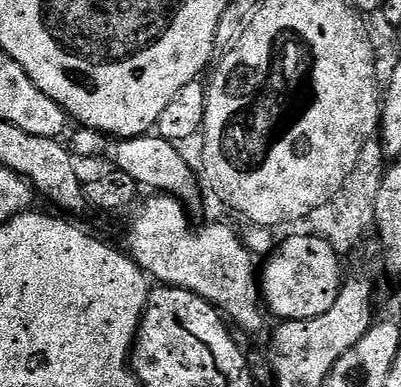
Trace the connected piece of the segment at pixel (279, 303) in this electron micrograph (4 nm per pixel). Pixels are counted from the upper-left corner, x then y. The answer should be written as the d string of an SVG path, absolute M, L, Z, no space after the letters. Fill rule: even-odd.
M320 237L281 239L275 251L267 257L264 277L260 276L258 280L263 307L269 313L272 311L280 322L309 320L326 314L326 310L334 306L342 287L340 262L341 257Z

